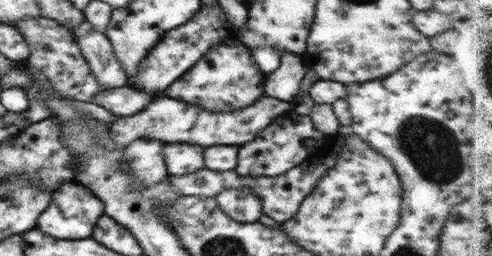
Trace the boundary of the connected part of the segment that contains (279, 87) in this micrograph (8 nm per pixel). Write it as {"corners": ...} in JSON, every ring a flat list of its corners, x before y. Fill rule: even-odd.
{"corners":[[283,53,281,65,273,73,266,75,264,95,291,102,300,92,302,80,309,70,309,62,301,55]]}

